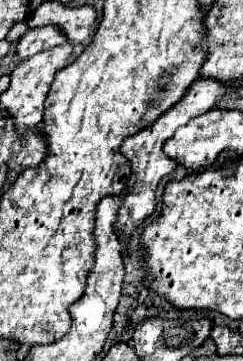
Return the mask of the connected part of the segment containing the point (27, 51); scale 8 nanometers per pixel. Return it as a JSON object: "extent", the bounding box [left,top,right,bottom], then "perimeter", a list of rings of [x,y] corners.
{"extent":[17,24,67,58],"perimeter":[[[47,24],[47,26],[39,26],[39,28],[31,28],[17,44],[17,52],[21,58],[29,58],[37,52],[43,52],[43,50],[49,50],[53,46],[59,46],[59,44],[65,44],[67,42],[67,36],[65,32],[55,26],[55,24]]]}

